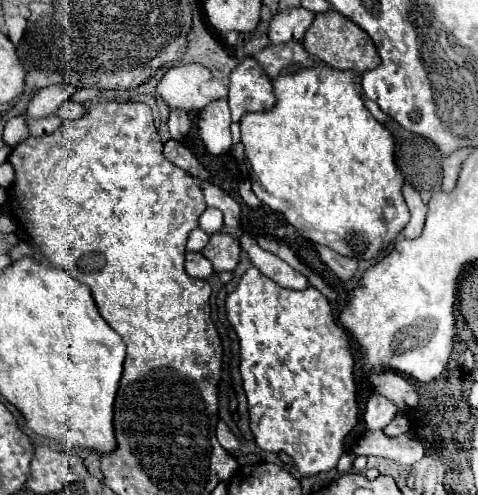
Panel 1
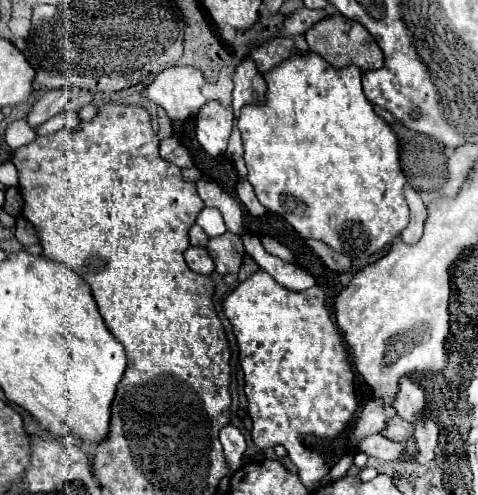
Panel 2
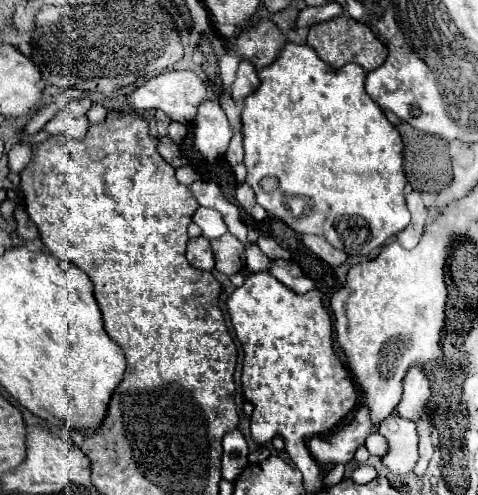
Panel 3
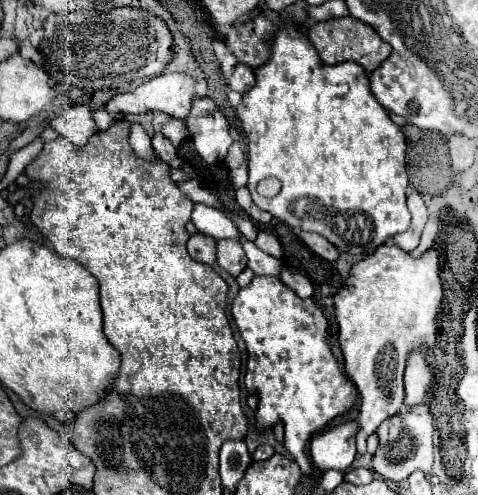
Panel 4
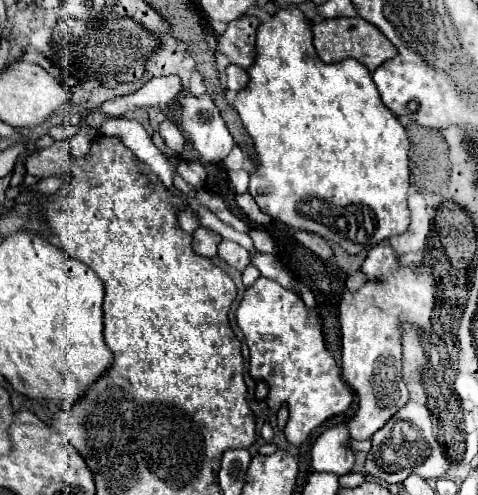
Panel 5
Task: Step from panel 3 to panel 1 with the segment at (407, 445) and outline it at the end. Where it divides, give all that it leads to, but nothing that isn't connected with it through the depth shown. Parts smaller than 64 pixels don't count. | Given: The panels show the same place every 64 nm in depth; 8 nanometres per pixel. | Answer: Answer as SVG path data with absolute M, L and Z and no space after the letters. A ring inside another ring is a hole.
M400 414L392 418L392 422L388 424L388 428L384 428L384 432L388 436L400 436L400 434L404 434L408 430L410 430L410 422L408 422L408 418L405 415Z

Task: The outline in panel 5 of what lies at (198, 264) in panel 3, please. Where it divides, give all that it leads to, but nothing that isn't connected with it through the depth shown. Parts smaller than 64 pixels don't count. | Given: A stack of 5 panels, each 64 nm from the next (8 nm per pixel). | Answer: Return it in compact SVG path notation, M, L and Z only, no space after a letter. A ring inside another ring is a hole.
M198 228L194 234L192 234L192 248L196 254L204 256L204 258L214 258L216 256L216 250L218 250L218 244L220 244L220 236L206 230L206 228Z

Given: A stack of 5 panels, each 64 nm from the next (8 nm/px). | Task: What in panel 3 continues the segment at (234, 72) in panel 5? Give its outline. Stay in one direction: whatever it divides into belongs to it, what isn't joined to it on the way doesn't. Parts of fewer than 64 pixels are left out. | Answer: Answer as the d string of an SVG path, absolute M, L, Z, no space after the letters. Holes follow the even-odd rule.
M242 60L240 66L238 66L238 72L236 72L236 80L232 84L232 98L236 102L242 102L258 86L260 86L260 78L258 78L258 72L256 72L254 64L248 62L248 60Z

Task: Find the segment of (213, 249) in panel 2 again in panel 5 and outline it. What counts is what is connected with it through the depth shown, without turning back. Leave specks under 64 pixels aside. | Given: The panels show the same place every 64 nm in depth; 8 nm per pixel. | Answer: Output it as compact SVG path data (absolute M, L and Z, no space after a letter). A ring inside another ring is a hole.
M222 240L220 246L218 246L218 256L232 268L236 270L244 270L248 264L250 264L250 256L246 252L246 248L242 248L240 244L236 242L230 242L230 240Z

